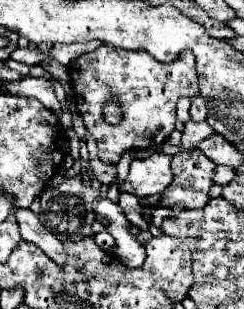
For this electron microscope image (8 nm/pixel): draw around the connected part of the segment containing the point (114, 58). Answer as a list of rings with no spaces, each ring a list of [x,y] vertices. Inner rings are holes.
[[[100,45],[88,55],[82,55],[68,67],[72,91],[76,95],[76,107],[84,119],[88,133],[96,137],[98,157],[102,163],[116,165],[122,153],[132,149],[150,149],[162,145],[174,131],[176,101],[180,97],[198,95],[198,77],[194,59],[180,55],[172,63],[164,65],[146,51],[124,51],[108,45]],[[108,97],[118,97],[124,107],[124,117],[118,125],[108,125],[102,117],[102,105]]]

